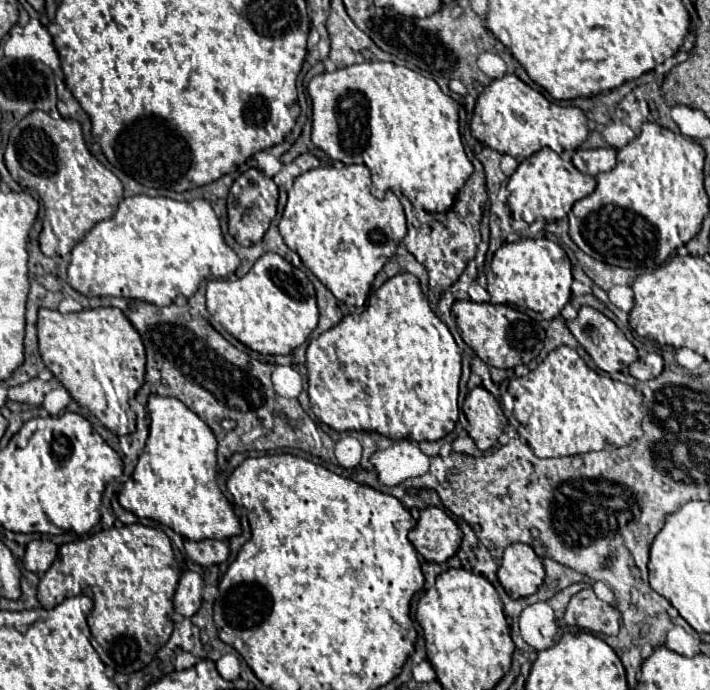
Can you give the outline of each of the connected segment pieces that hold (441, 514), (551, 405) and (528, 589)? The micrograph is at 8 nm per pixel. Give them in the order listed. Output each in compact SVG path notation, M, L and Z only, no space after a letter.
M427 507L409 531L409 541L425 561L445 563L459 549L461 529L443 509Z
M571 347L553 349L527 377L513 379L509 383L509 393L511 391L515 395L513 415L529 431L527 443L537 457L573 457L587 451L601 451L605 447L625 447L633 439L643 435L641 421L645 417L645 407L641 391L589 369L585 361L577 355L577 351Z
M515 543L505 549L497 577L511 599L521 599L539 589L545 579L545 569L529 545Z

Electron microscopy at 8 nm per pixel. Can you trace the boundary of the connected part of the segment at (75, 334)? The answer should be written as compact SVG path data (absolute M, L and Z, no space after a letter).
M97 307L65 315L55 309L41 309L37 339L41 361L81 407L87 407L115 435L135 432L136 416L130 410L129 399L143 383L145 347L121 309Z

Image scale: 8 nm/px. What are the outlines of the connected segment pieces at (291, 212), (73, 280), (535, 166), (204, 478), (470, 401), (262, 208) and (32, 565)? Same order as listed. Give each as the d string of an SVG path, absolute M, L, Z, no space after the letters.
M343 165L341 169L337 169L337 167L317 167L317 169L311 169L311 171L307 171L307 173L303 173L303 175L299 175L297 179L295 179L295 185L293 185L293 189L289 191L289 199L287 199L287 207L285 207L285 213L283 213L283 217L281 217L281 221L279 221L279 231L281 231L281 237L283 237L283 241L285 241L285 245L289 247L289 249L295 249L297 251L297 255L301 257L301 261L303 261L303 265L339 299L339 301L343 301L345 305L353 305L353 307L357 307L357 309L361 309L363 305L365 305L365 299L367 299L367 295L369 295L369 289L371 289L371 283L373 283L373 279L375 279L375 275L383 269L383 265L395 255L395 251L397 251L397 247L399 247L399 243L403 241L403 237L407 235L407 227L405 227L405 213L403 213L403 205L399 203L399 199L389 191L387 195L385 195L385 199L377 199L377 197L373 197L371 195L371 191L369 191L369 179L371 179L371 173L369 173L369 169L365 167L365 165Z
M135 195L123 199L115 215L97 223L71 251L67 283L85 297L129 297L157 307L173 303L179 295L191 297L203 279L227 279L239 267L235 251L223 241L219 219L213 207L203 201L175 201L167 197Z
M543 147L541 151L523 159L517 171L509 177L507 205L515 219L523 219L527 223L533 221L551 223L557 219L565 219L573 203L587 197L595 189L595 185L597 185L595 177L577 171L570 158L557 155L549 147Z
M151 393L149 403L149 437L145 443L145 449L139 457L139 463L131 475L131 479L123 485L123 491L119 493L119 503L135 513L137 517L147 517L153 519L161 525L171 527L175 533L179 533L185 539L191 541L201 541L201 539L229 539L233 535L241 535L241 525L239 519L233 513L231 503L225 499L221 489L217 487L215 481L215 469L217 469L217 439L213 431L179 399L175 397L161 397Z
M475 387L465 397L459 416L467 417L468 426L464 429L481 451L491 449L507 425L501 405L483 387Z
M249 169L243 175L239 175L229 191L227 199L227 211L229 211L229 233L235 237L237 243L241 245L253 245L259 243L269 229L271 219L275 217L275 207L277 207L277 185L273 183L271 177L267 177L259 169Z
M33 539L25 549L23 567L27 571L41 575L51 567L55 557L57 557L57 545L55 543L47 541L47 539Z

